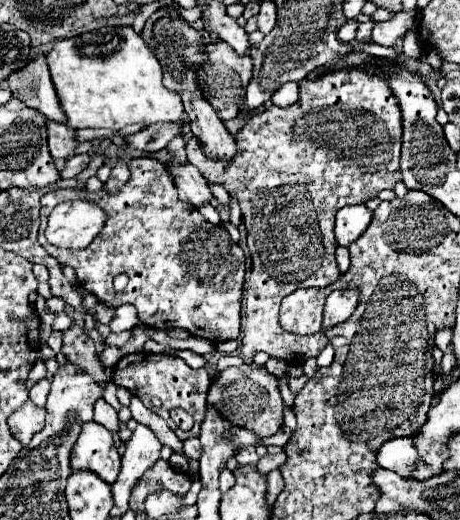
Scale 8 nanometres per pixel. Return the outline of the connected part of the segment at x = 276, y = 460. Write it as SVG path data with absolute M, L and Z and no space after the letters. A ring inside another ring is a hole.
M280 452L280 454L266 454L264 458L260 458L260 462L256 464L256 468L258 468L258 472L262 476L266 476L272 470L278 470L284 462L286 462L286 454L284 452Z

